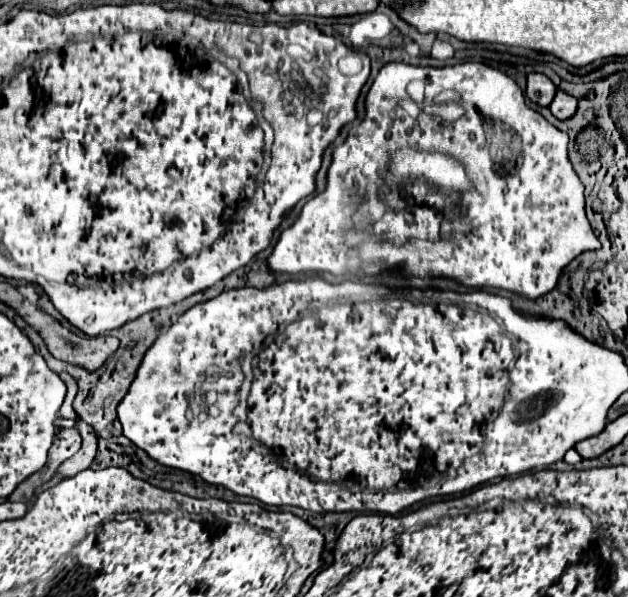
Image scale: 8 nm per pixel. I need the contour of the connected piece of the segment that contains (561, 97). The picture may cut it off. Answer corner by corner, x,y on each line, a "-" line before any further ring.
558,90
548,108
550,108
550,112
552,112
558,120
566,120
566,118
570,118
570,116
576,112
576,104
578,104
578,102
576,102
574,96
566,94
564,90

